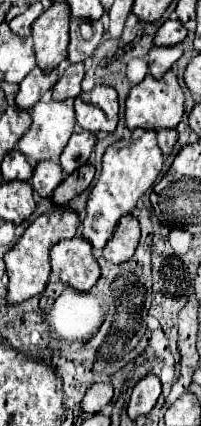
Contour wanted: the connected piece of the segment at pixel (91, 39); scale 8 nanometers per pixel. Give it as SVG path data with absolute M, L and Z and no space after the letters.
M70 20L70 46L68 60L72 64L84 62L96 50L100 38L104 34L100 20Z

